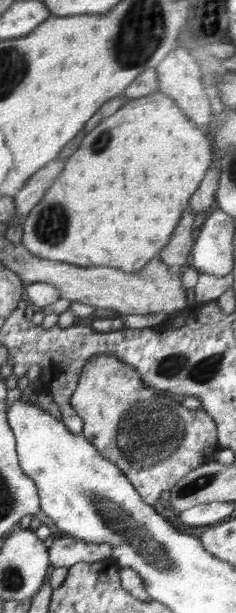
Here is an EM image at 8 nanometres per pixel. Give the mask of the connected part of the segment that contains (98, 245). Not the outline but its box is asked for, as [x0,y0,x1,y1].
[22,91,211,273]

